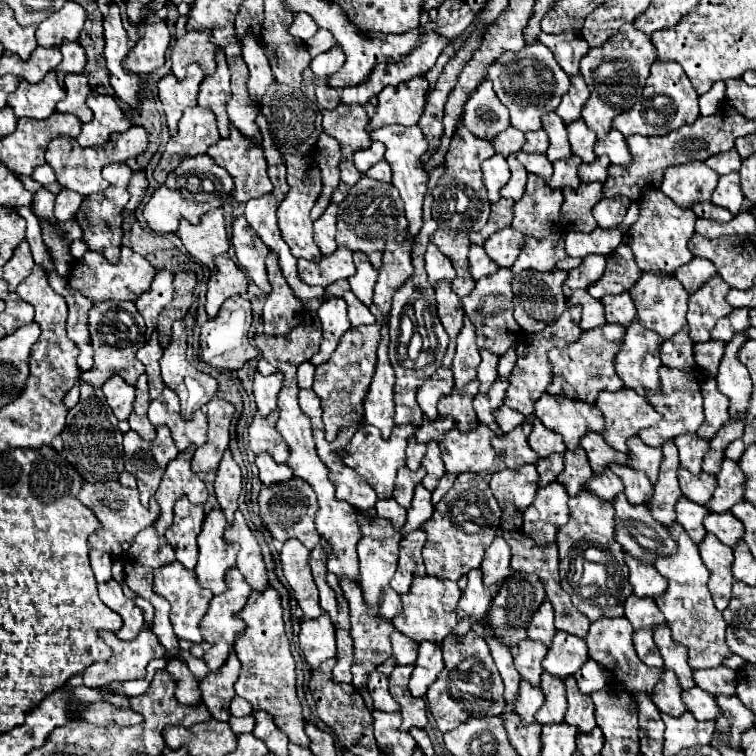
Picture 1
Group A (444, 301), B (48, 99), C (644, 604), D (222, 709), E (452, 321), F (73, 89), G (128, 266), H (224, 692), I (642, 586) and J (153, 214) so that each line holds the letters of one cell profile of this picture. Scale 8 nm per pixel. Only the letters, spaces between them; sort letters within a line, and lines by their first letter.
A E
B
C
D H
F
G
I
J

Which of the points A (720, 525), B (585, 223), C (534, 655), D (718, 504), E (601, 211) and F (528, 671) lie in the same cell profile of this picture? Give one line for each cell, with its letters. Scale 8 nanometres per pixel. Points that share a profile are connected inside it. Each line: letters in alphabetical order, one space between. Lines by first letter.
A
B
C F
D
E

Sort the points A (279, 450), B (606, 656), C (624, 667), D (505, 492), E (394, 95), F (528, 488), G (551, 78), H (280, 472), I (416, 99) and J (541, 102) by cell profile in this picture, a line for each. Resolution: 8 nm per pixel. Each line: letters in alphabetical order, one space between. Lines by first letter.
A
B C
D F
E I
G J
H

